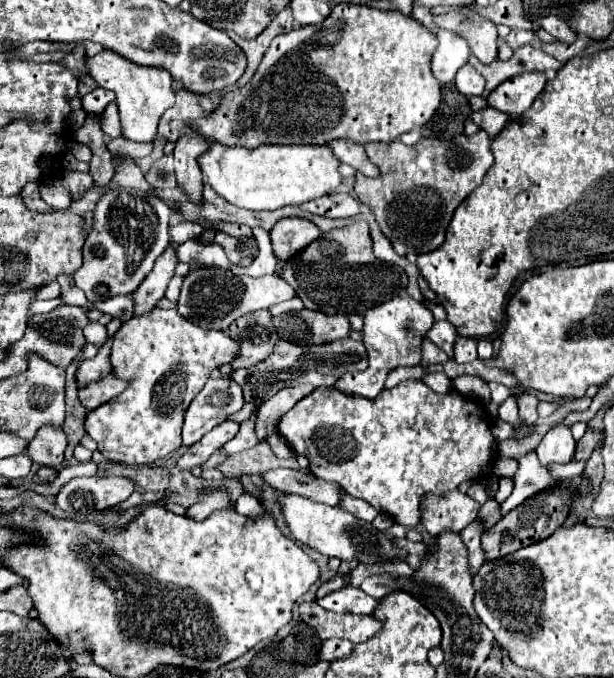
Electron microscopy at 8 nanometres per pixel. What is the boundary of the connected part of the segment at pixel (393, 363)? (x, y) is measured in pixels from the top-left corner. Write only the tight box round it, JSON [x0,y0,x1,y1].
[335,297,433,397]

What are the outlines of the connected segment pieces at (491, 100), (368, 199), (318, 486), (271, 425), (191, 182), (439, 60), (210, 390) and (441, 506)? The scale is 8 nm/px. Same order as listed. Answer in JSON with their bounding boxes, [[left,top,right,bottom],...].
[[487,71,547,119],[355,131,493,255],[263,469,341,505],[255,387,313,441],[175,137,209,205],[431,31,469,85],[183,379,245,445],[421,489,481,537]]

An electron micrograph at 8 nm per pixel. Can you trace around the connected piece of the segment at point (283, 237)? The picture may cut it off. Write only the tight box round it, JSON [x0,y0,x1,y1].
[271,219,321,263]

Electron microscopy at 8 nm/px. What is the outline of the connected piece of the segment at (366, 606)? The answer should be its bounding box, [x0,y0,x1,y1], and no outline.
[317,585,377,615]

